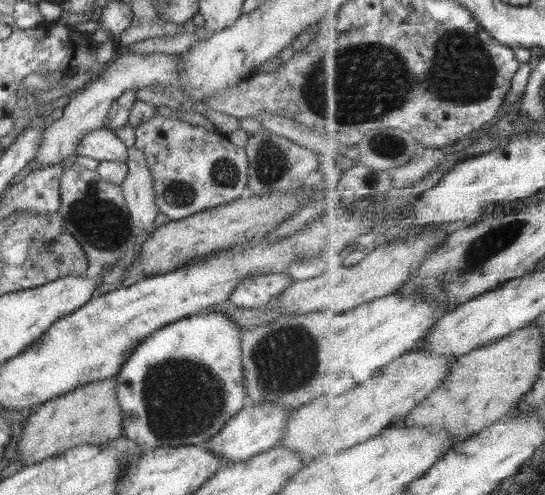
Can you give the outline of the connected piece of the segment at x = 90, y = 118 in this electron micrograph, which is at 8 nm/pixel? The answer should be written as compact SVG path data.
M159 52L139 55L134 53L121 55L118 53L118 58L103 66L83 88L62 101L59 106L60 117L48 123L48 126L42 131L38 152L36 152L36 156L34 156L34 160L27 170L70 162L74 157L76 144L80 142L81 136L84 136L86 131L102 129L107 124L110 105L119 94L122 94L122 91L137 90L152 84L152 82L166 82L174 85L178 83L178 71L179 64L177 64L175 55Z

